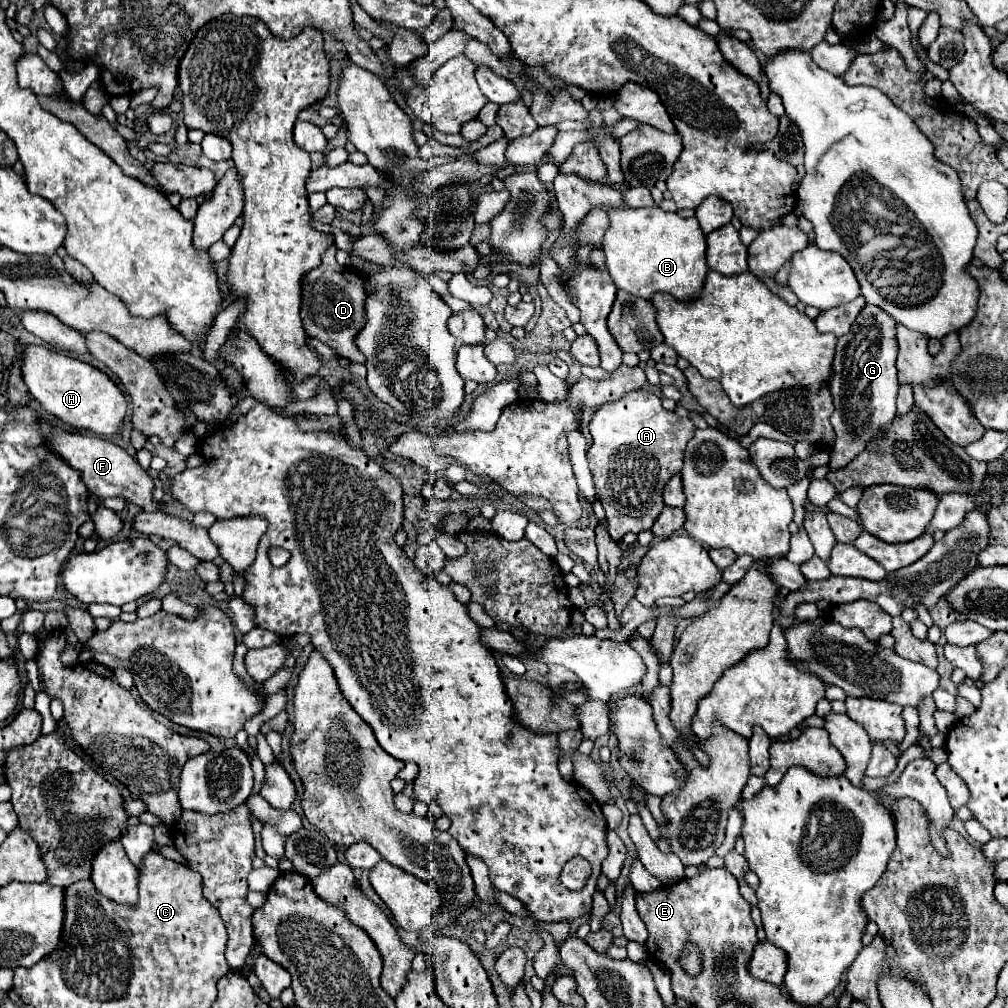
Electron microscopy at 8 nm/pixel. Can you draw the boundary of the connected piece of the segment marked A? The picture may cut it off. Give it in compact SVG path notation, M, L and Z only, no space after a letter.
M649 390L629 392L629 396L603 404L593 414L589 422L593 442L587 450L587 460L615 542L627 532L639 534L653 526L665 506L663 488L673 474L681 472L685 448L695 430L697 426L689 418L667 412L661 406L661 398Z

